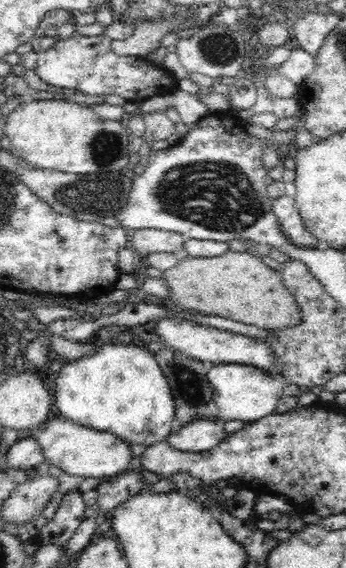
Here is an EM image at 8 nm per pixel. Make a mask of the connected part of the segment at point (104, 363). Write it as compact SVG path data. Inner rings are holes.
M121 338L63 364L55 377L53 397L61 418L111 432L131 445L163 442L175 427L176 405L156 354L144 344L139 347Z

